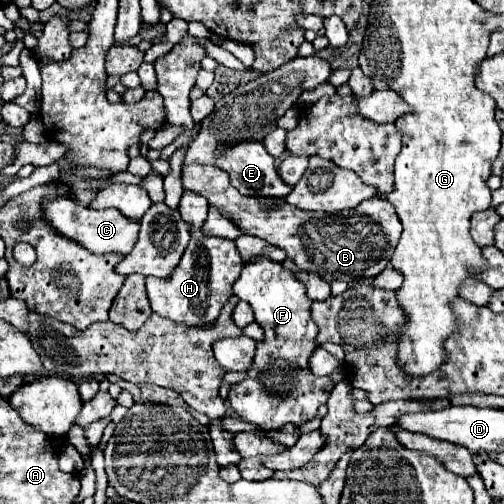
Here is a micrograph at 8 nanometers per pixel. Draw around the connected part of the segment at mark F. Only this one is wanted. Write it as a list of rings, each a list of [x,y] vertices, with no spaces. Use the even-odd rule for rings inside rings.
[[[256,258],[244,264],[240,278],[234,282],[234,294],[252,306],[256,322],[266,334],[266,338],[258,342],[248,378],[232,386],[228,402],[234,414],[264,430],[278,430],[288,422],[298,426],[312,420],[318,408],[326,404],[334,384],[328,376],[318,378],[308,368],[308,360],[316,348],[318,326],[310,318],[312,302],[306,296],[304,284],[280,262]]]

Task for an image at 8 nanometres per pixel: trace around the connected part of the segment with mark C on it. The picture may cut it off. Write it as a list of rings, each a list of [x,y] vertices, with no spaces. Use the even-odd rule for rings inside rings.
[[[56,198],[56,200],[46,200],[44,202],[44,218],[60,232],[62,236],[70,236],[72,240],[78,240],[84,248],[90,252],[106,254],[106,252],[118,252],[118,254],[130,254],[136,240],[138,240],[138,230],[140,230],[140,220],[130,220],[122,216],[116,208],[108,210],[92,210],[92,208],[82,208],[70,198]]]

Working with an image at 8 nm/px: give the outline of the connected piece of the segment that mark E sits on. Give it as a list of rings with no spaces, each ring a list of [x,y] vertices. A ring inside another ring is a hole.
[[[242,140],[232,146],[222,146],[216,152],[216,166],[228,172],[230,184],[244,196],[276,196],[276,198],[286,198],[290,194],[290,186],[284,184],[274,168],[274,158],[268,156],[264,146],[256,140]]]

